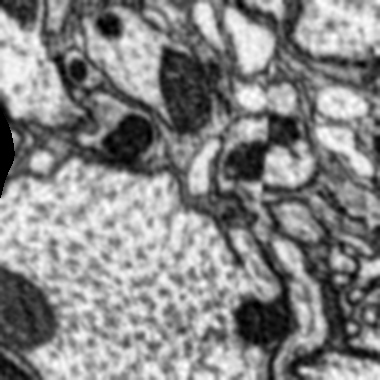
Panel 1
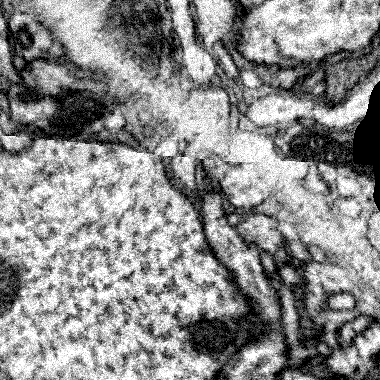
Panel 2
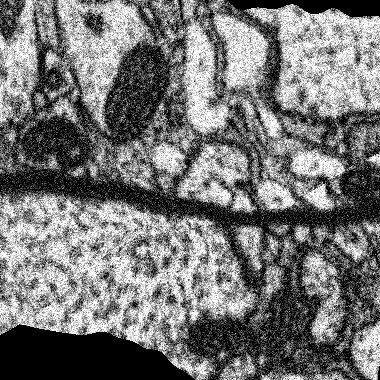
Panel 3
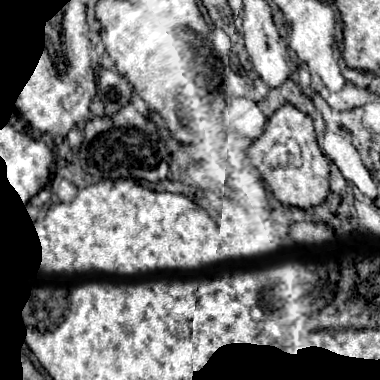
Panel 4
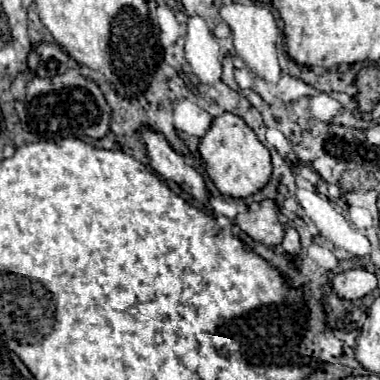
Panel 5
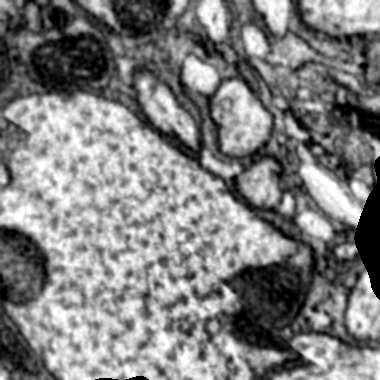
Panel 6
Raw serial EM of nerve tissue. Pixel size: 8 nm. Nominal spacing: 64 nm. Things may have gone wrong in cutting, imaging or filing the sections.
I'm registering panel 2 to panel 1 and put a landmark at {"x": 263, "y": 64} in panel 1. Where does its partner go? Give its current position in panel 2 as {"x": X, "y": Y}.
{"x": 211, "y": 36}

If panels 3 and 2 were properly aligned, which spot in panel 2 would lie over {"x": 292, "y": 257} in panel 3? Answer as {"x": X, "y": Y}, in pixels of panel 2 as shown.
{"x": 294, "y": 267}

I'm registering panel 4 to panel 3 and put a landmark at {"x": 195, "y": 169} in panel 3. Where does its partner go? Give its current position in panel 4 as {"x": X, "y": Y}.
{"x": 266, "y": 131}

